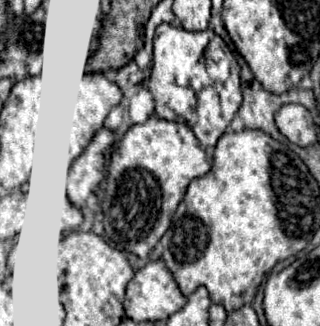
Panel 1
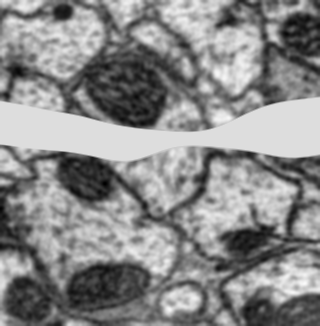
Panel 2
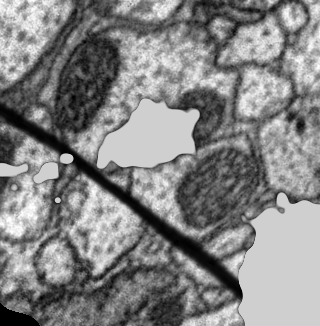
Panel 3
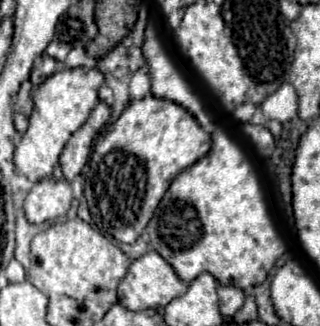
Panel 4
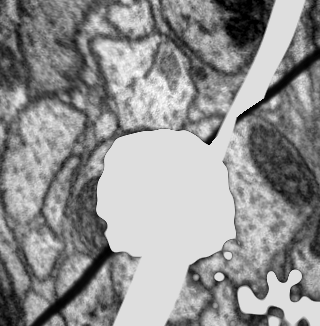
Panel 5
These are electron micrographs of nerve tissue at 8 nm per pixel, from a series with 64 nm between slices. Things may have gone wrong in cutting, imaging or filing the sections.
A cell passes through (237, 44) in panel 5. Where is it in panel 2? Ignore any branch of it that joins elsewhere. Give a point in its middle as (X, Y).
(282, 293)

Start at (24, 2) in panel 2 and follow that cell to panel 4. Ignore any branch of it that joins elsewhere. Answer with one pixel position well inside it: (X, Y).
(21, 309)

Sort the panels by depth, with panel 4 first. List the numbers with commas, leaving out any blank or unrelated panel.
4, 3, 1, 5, 2

